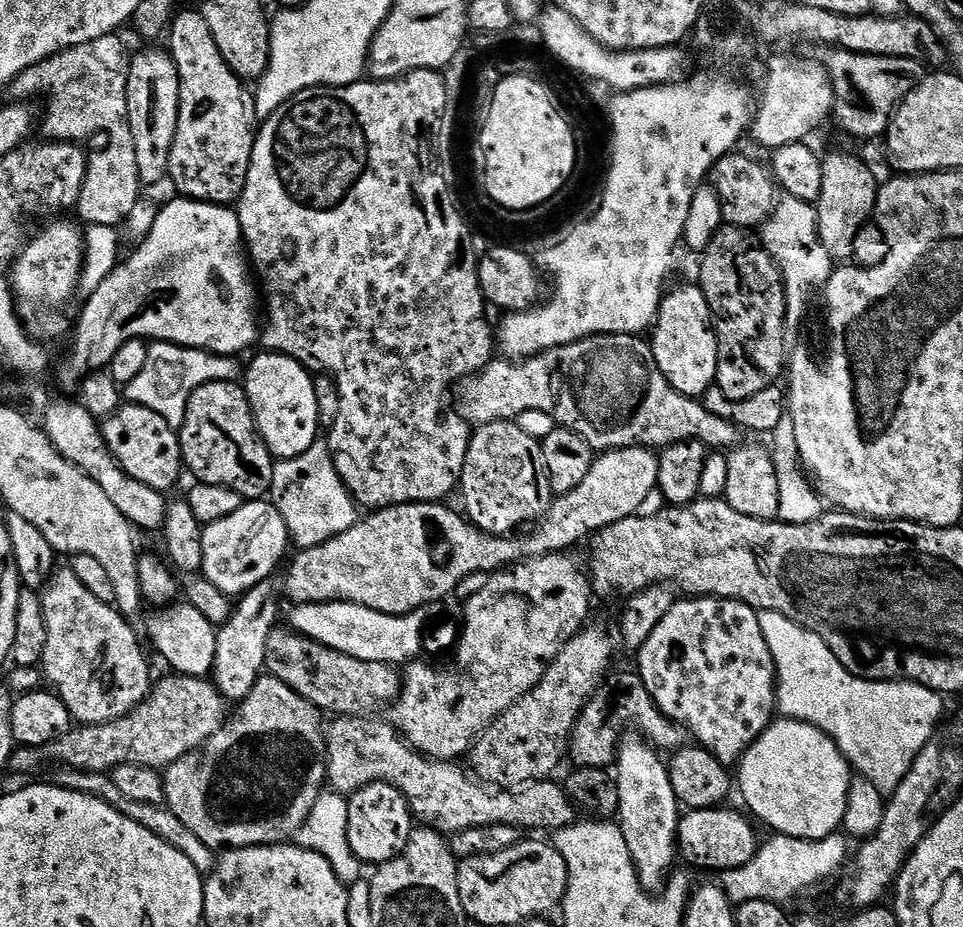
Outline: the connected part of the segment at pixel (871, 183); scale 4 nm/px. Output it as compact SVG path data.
M832 152L823 157L822 194L816 201L817 232L822 246L832 255L833 261L844 262L852 255L854 238L858 230L873 219L876 211L878 179L856 156L848 152Z

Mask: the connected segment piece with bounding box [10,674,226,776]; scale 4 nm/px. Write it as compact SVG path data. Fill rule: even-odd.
M169 674L165 680L151 685L148 696L130 714L105 724L73 727L56 744L46 748L17 747L10 761L11 771L20 776L32 776L44 760L60 759L63 767L77 772L111 773L123 764L163 770L169 768L187 752L193 752L207 742L226 719L226 701L211 679L199 676Z

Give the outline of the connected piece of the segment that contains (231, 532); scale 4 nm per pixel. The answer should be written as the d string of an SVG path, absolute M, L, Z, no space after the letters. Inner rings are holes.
M267 499L244 502L238 510L203 530L203 579L234 598L248 592L254 585L267 581L280 564L284 551L290 548L288 527L275 504Z

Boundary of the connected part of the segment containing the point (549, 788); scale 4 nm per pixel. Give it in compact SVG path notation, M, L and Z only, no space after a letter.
M363 715L340 716L331 721L326 732L328 742L328 774L327 783L331 791L341 794L351 794L368 784L392 784L408 799L412 807L413 817L421 825L435 828L438 832L455 834L462 830L470 830L478 826L494 826L495 824L509 824L521 830L527 828L569 828L577 823L577 805L568 795L563 783L552 784L551 779L533 782L519 790L493 790L489 785L478 782L475 775L463 772L459 763L447 760L429 760L421 752L417 752L391 723L380 720L366 720Z

